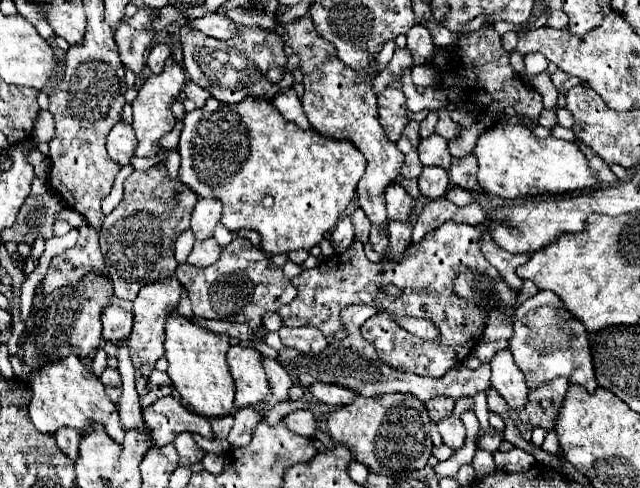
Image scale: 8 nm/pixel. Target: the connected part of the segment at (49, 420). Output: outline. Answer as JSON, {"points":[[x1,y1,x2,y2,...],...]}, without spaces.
{"points":[[73,354,63,360,51,362,41,370,31,370,27,376,27,384,33,390,33,400,29,402,29,416,39,432,55,434,61,426,85,432,91,422,101,422,115,442,123,440,123,426,119,422,117,406,107,398,101,380,85,368,83,360,75,358]]}

